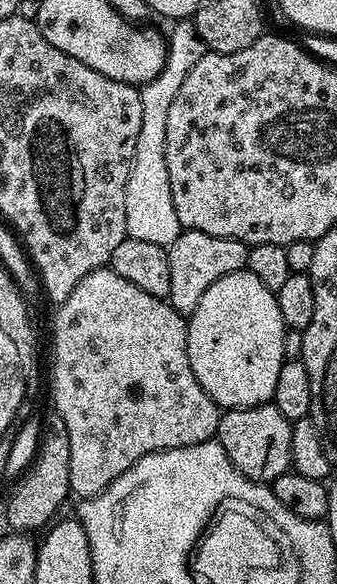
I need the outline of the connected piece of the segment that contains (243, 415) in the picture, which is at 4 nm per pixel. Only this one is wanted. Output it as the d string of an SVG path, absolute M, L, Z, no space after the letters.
M273 403L260 404L250 408L230 408L222 411L217 427L216 440L227 450L227 458L247 478L256 484L272 485L275 478L290 471L292 423L279 414Z

